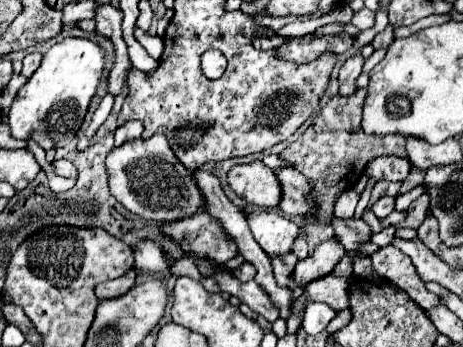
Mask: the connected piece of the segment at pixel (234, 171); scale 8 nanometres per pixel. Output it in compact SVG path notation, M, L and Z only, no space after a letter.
M260 160L238 164L228 172L230 188L248 204L274 208L280 202L280 186L274 172Z

